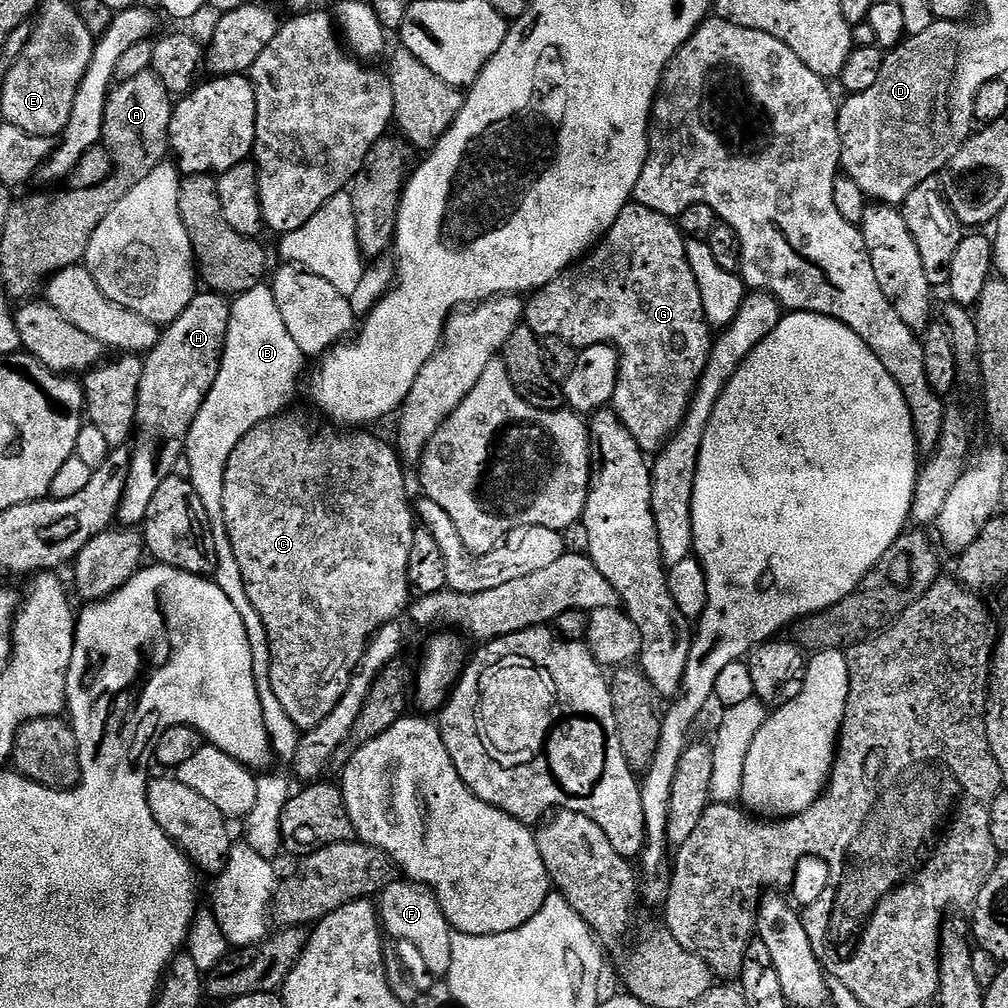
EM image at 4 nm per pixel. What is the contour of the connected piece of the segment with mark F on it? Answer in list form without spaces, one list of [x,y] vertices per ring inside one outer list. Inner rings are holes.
[[[398,878],[393,884],[387,884],[378,897],[378,915],[383,931],[396,940],[409,940],[416,947],[420,960],[428,972],[440,978],[447,977],[450,970],[450,954],[454,929],[448,924],[446,914],[438,906],[436,895],[431,888],[422,884],[413,884],[407,878]]]

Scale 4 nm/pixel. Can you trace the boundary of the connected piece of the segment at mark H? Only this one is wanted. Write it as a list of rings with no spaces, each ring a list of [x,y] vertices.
[[[211,290],[197,291],[196,297],[178,314],[173,324],[167,325],[160,333],[160,341],[143,357],[144,369],[142,382],[138,386],[138,406],[136,407],[136,426],[134,445],[131,449],[132,461],[128,467],[126,488],[122,494],[122,502],[118,513],[119,523],[124,526],[143,525],[146,510],[150,510],[150,501],[154,493],[167,476],[173,475],[175,463],[185,455],[188,447],[188,431],[198,418],[198,410],[202,410],[202,402],[206,402],[206,394],[210,394],[210,386],[214,386],[214,378],[218,378],[218,370],[222,366],[222,354],[226,346],[226,330],[230,322],[232,305],[229,297]]]

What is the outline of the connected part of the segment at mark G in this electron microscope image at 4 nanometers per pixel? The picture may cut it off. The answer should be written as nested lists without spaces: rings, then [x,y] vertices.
[[[635,202],[620,211],[614,226],[587,255],[527,297],[523,323],[538,337],[562,338],[577,350],[610,344],[620,353],[618,386],[610,408],[646,454],[659,452],[684,421],[714,343],[714,329],[702,310],[702,293],[686,258],[686,237],[679,223]]]

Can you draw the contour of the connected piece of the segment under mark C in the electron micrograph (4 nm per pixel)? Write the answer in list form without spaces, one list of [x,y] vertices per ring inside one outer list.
[[[292,410],[272,416],[266,422],[254,426],[254,430],[250,430],[250,434],[246,434],[246,438],[234,446],[234,454],[230,454],[230,462],[226,462],[226,478],[222,490],[222,510],[230,546],[234,546],[234,558],[238,558],[238,570],[242,572],[246,594],[250,602],[254,602],[254,610],[258,610],[266,626],[270,646],[270,686],[274,686],[274,694],[282,710],[286,710],[290,722],[294,722],[294,726],[301,730],[318,726],[318,722],[322,722],[322,718],[326,718],[330,710],[342,702],[342,694],[346,694],[346,686],[350,686],[350,678],[360,665],[372,635],[382,625],[393,623],[397,619],[396,615],[404,607],[404,611],[409,607],[408,559],[410,542],[414,542],[418,527],[414,519],[413,501],[408,501],[408,484],[404,481],[406,468],[399,451],[389,441],[388,445],[386,441],[371,436],[368,430],[332,431],[336,432],[316,433],[302,417],[295,416]]]

